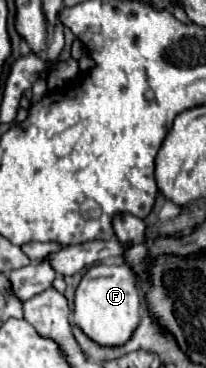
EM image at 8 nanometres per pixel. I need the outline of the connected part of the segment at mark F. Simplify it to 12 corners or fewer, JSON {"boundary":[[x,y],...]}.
{"boundary":[[130,264],[82,276],[74,322],[100,346],[124,344],[140,322]]}

